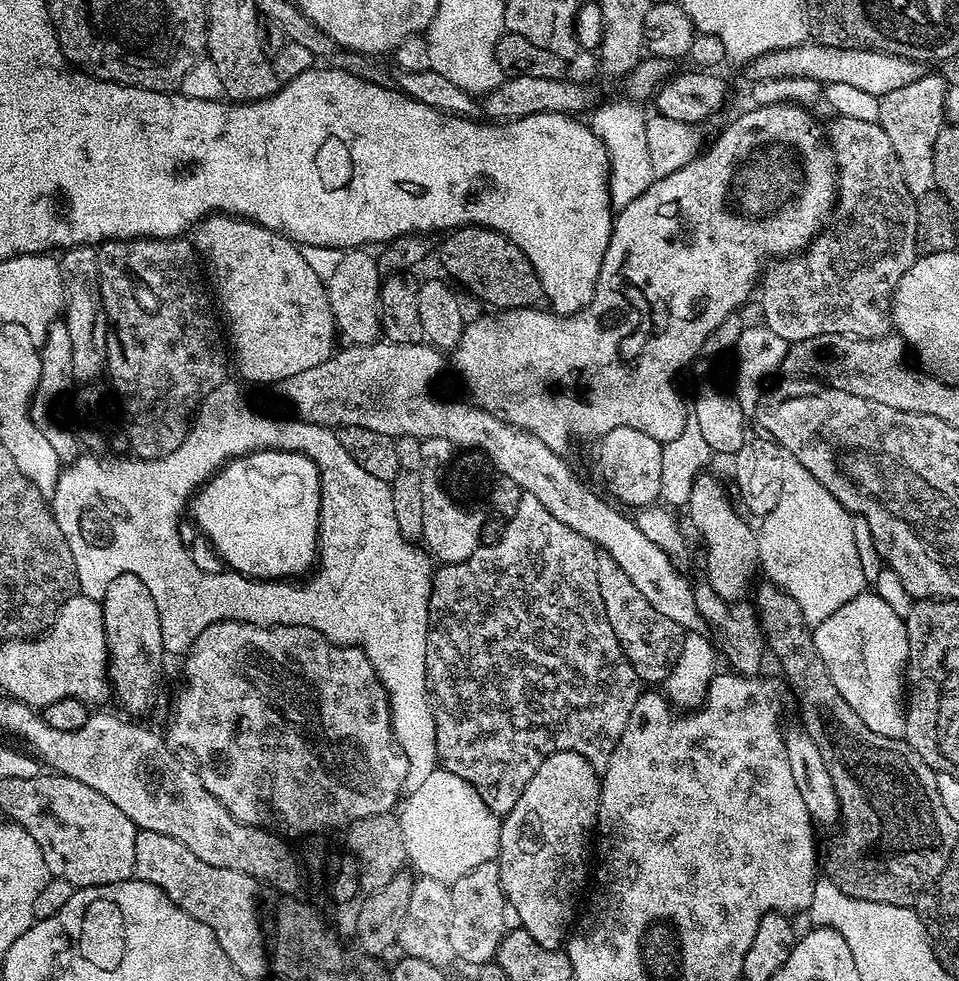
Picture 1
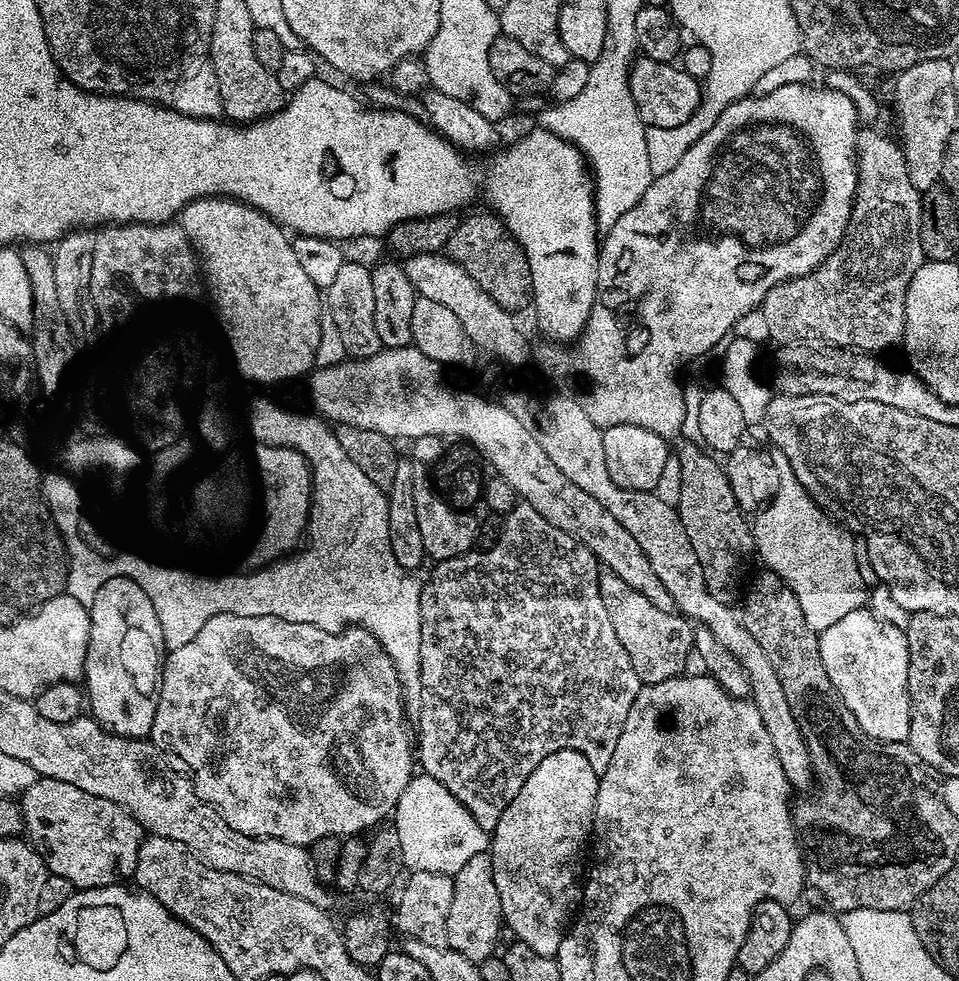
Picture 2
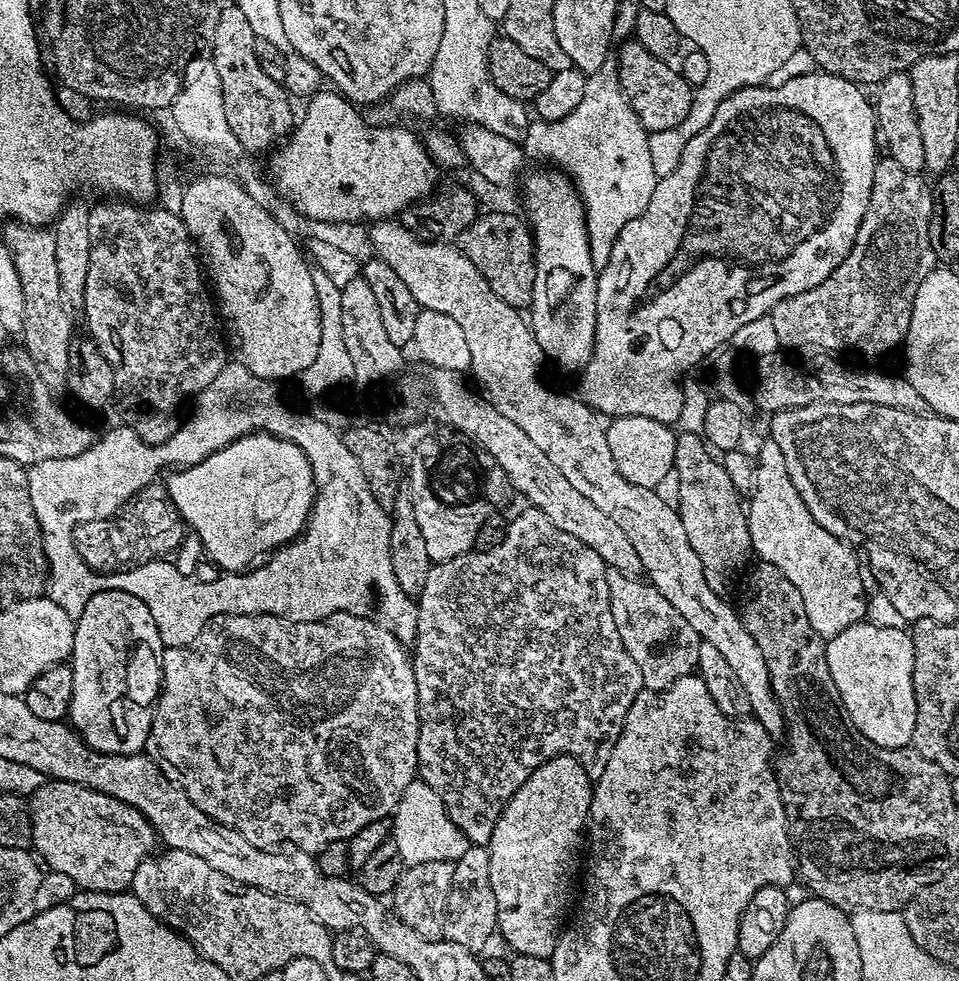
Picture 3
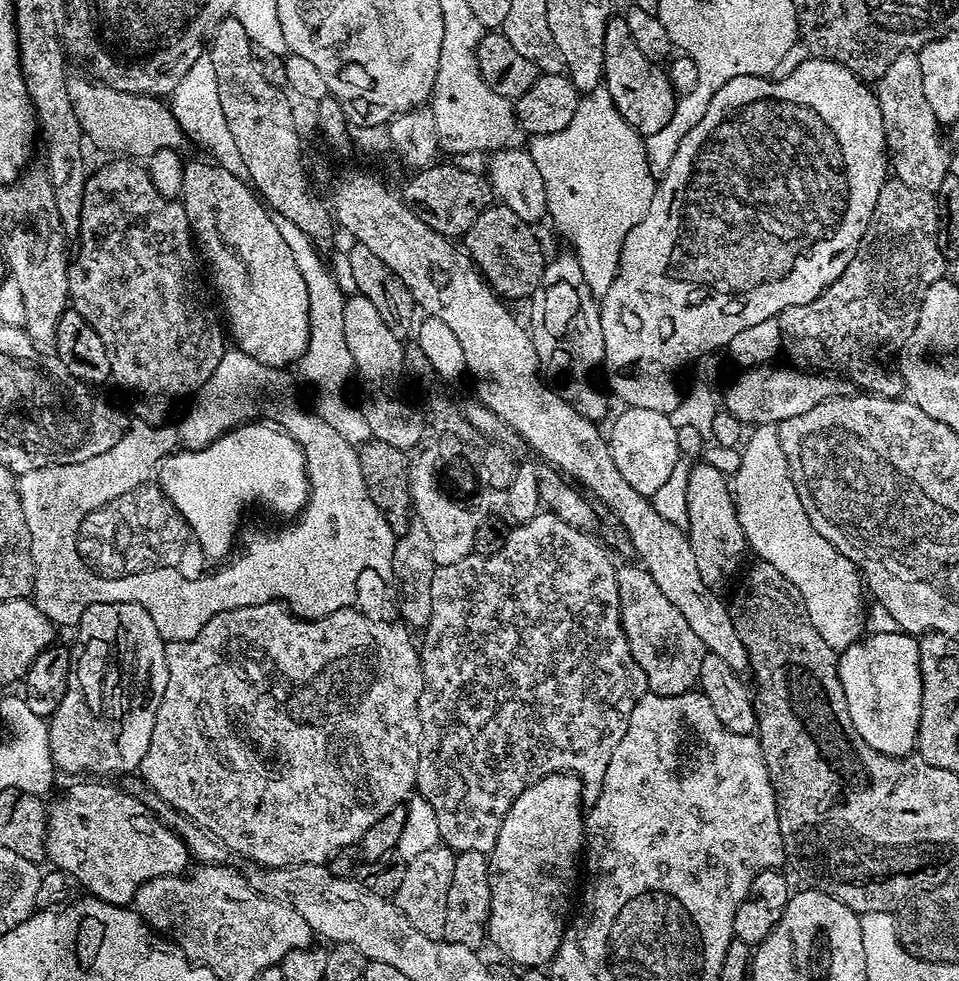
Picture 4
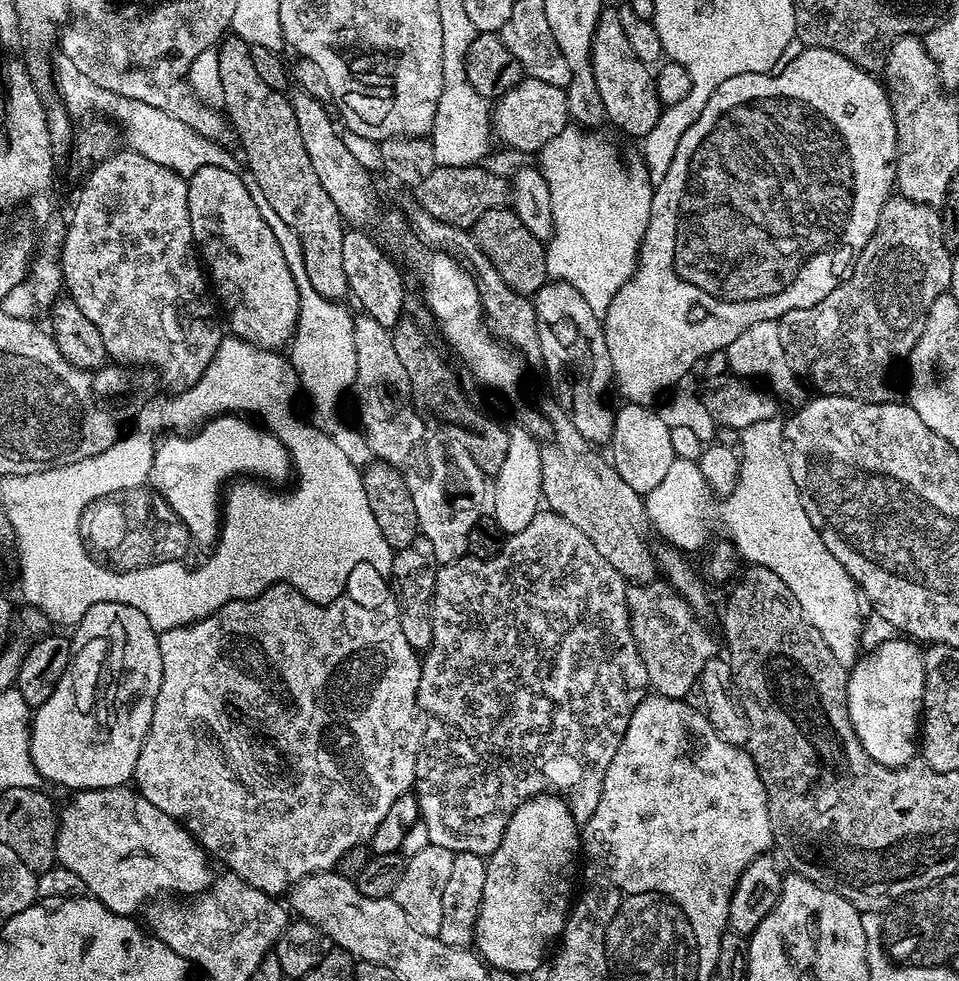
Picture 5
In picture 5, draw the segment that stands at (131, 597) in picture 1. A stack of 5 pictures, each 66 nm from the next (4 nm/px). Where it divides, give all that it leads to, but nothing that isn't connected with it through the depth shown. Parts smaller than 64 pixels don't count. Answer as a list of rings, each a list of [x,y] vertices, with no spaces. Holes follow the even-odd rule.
[[[98,602],[86,610],[86,614],[75,625],[71,633],[72,661],[66,666],[58,686],[54,688],[54,694],[50,696],[38,709],[30,720],[30,754],[40,775],[41,781],[49,780],[52,784],[61,784],[64,788],[71,790],[83,790],[86,788],[119,788],[127,785],[135,777],[138,766],[138,754],[142,754],[142,746],[146,742],[146,734],[150,730],[150,718],[154,718],[154,702],[158,698],[158,690],[162,686],[162,654],[160,653],[160,637],[146,622],[146,614],[129,604],[122,602]]]

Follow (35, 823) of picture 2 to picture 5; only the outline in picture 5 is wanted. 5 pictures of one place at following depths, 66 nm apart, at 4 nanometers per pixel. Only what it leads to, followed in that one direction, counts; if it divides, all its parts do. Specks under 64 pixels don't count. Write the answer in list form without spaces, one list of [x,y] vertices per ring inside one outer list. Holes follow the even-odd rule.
[[[121,786],[119,788],[86,788],[75,793],[76,796],[68,805],[59,809],[60,829],[58,830],[58,838],[56,839],[56,858],[58,864],[65,867],[66,870],[72,870],[78,874],[79,878],[85,882],[87,895],[93,900],[100,900],[112,912],[117,912],[123,916],[132,916],[139,913],[149,900],[159,897],[161,894],[183,894],[185,897],[191,898],[198,892],[204,892],[211,886],[214,879],[214,871],[208,863],[210,857],[204,851],[204,847],[197,844],[191,832],[184,825],[179,824],[174,818],[170,818],[170,814],[166,814],[162,810],[158,810],[158,806],[154,806],[154,802],[146,802],[146,798],[135,787]]]

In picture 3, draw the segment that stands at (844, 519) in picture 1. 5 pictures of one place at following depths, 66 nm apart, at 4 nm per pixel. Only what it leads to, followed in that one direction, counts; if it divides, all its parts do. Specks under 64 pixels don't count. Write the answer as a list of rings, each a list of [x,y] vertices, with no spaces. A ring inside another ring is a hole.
[[[771,438],[765,439],[765,444],[758,452],[756,465],[756,487],[751,493],[752,505],[747,505],[746,511],[749,530],[752,535],[752,551],[763,563],[778,566],[794,586],[798,586],[798,594],[802,594],[802,602],[806,602],[806,618],[810,618],[810,626],[820,636],[831,638],[842,630],[861,623],[864,616],[864,580],[860,577],[862,564],[854,553],[853,545],[843,541],[840,537],[830,534],[818,522],[814,522],[814,514],[806,510],[806,502],[794,490],[794,482],[790,482],[786,462],[782,458],[782,450]]]

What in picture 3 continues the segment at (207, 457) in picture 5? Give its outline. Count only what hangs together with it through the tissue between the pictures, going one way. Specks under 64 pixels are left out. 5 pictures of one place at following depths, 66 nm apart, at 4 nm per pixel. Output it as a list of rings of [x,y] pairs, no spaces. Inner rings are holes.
[[[252,433],[227,444],[192,467],[169,473],[165,487],[185,525],[198,536],[207,556],[228,574],[247,571],[267,554],[303,533],[316,497],[313,470],[302,450],[268,433]]]

